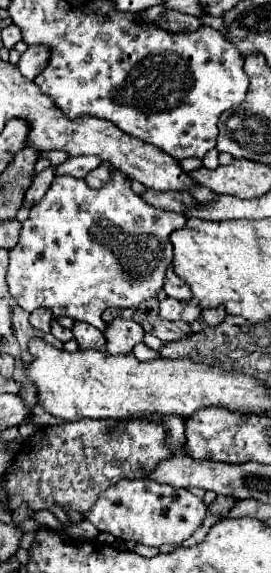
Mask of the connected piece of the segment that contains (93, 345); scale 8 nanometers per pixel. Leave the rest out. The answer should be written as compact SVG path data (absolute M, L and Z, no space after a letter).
M74 321L72 333L74 333L74 339L80 343L80 349L100 349L106 341L102 331L98 331L96 327L84 321Z

